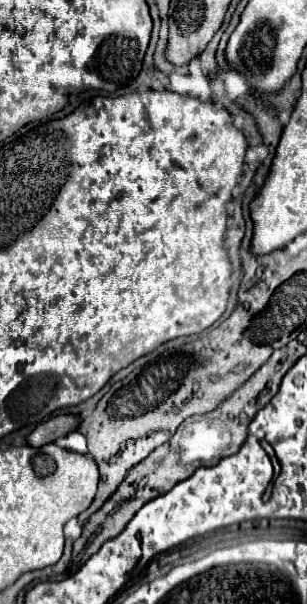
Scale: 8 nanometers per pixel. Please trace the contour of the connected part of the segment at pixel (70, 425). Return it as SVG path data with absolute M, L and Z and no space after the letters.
M57 415L41 425L35 427L35 431L27 437L27 443L33 447L41 447L45 443L53 443L59 437L65 437L69 431L75 431L79 427L77 415Z

